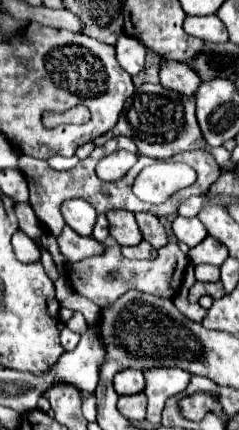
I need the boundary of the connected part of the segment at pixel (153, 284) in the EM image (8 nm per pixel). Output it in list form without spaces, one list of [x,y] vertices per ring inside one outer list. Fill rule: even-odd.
[[[116,242],[106,244],[106,252],[102,256],[86,258],[82,262],[72,264],[68,270],[68,280],[72,288],[96,302],[100,308],[112,306],[126,290],[140,290],[146,294],[154,294],[160,298],[174,298],[182,286],[184,274],[188,268],[188,256],[178,248],[176,242],[168,242],[158,250],[158,258],[154,260],[128,260],[122,256],[120,246]]]

